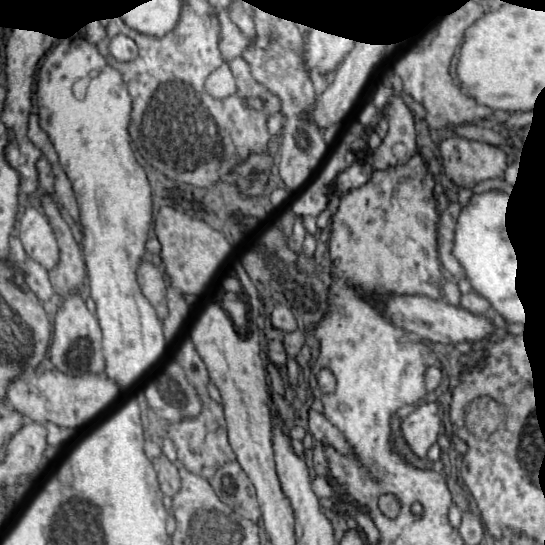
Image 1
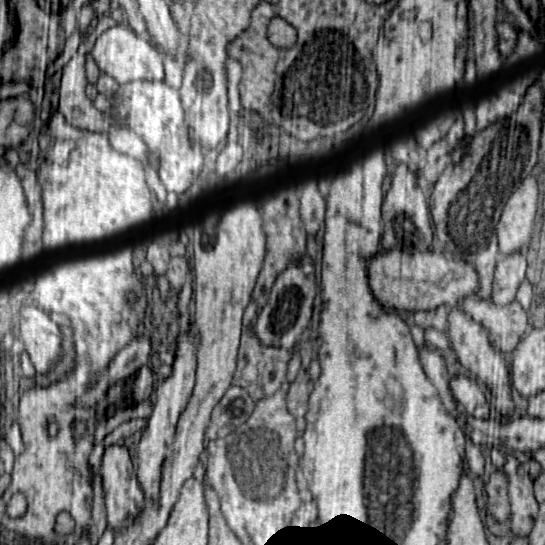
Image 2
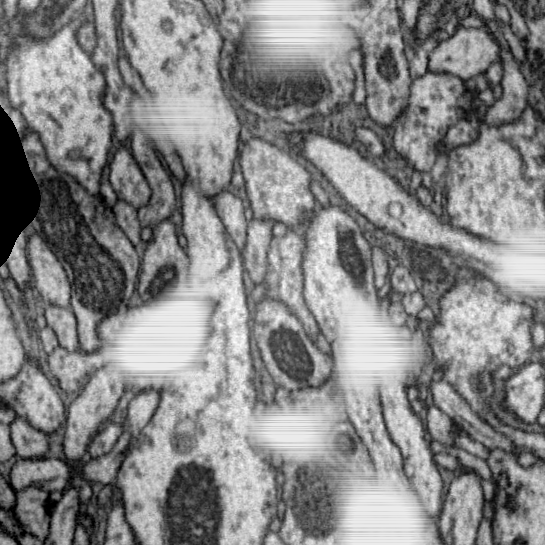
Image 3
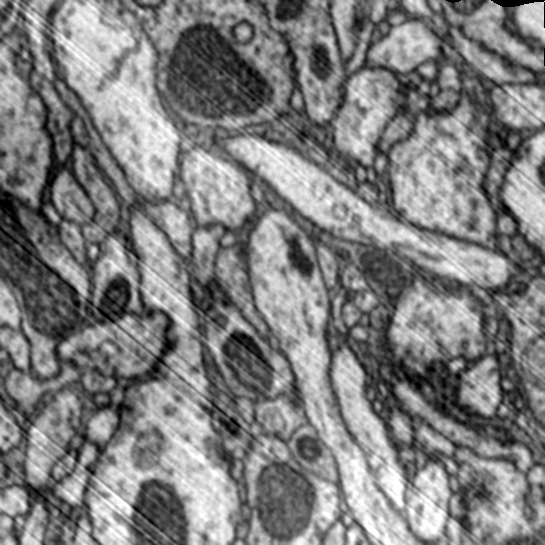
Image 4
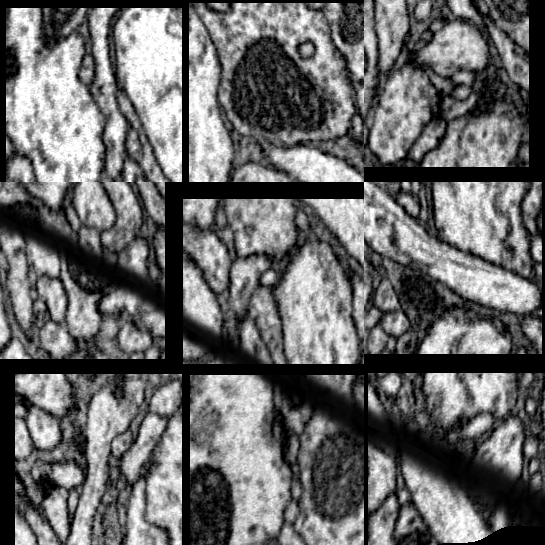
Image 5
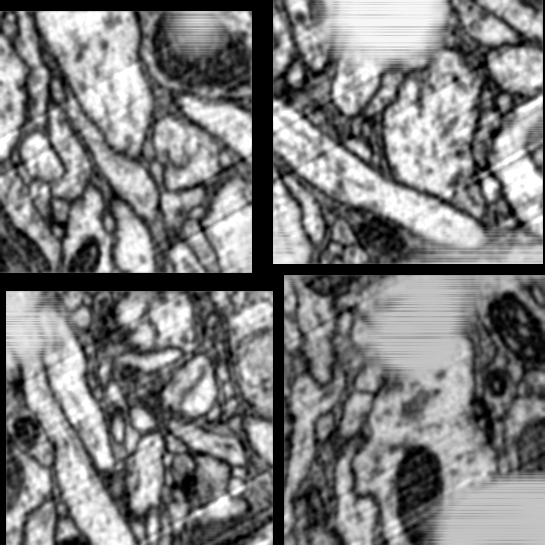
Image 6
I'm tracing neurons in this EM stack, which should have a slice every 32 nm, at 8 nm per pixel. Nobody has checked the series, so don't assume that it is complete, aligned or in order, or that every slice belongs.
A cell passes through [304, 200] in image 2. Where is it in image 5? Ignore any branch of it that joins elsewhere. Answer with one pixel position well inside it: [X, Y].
[244, 275]

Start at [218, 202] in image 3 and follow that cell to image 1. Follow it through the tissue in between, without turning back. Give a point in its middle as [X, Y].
[153, 288]

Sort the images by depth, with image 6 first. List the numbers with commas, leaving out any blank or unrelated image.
6, 5, 4, 3, 2, 1

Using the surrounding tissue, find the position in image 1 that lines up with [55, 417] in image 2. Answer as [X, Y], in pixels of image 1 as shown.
[412, 496]

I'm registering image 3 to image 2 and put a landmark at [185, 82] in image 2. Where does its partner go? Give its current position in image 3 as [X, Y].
[406, 74]

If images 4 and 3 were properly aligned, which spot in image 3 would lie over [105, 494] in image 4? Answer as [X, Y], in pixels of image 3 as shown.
[141, 476]

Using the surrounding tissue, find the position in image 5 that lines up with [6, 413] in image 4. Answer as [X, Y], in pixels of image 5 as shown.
[70, 381]

